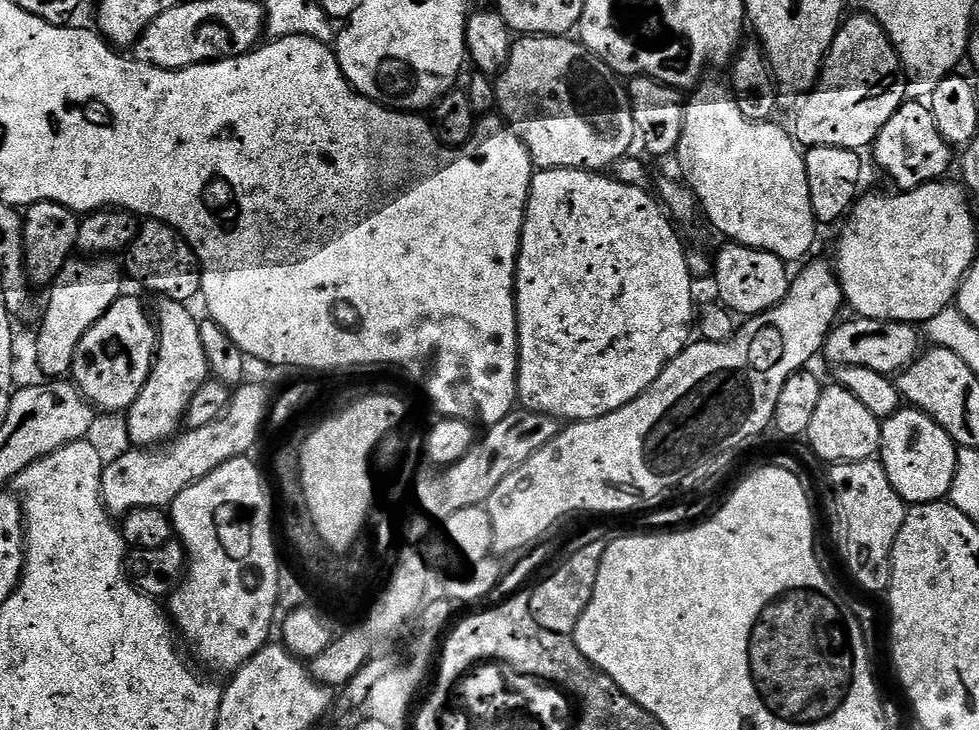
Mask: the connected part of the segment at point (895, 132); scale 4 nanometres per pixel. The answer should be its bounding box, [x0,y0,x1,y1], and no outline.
[874,99,953,190]

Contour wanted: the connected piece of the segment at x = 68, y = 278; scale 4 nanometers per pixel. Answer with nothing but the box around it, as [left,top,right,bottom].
[36,258,122,378]

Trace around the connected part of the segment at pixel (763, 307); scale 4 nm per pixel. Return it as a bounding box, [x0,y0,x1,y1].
[714,242,790,318]

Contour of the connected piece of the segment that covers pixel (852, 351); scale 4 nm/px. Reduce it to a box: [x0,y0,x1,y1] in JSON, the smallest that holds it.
[822,319,922,377]

